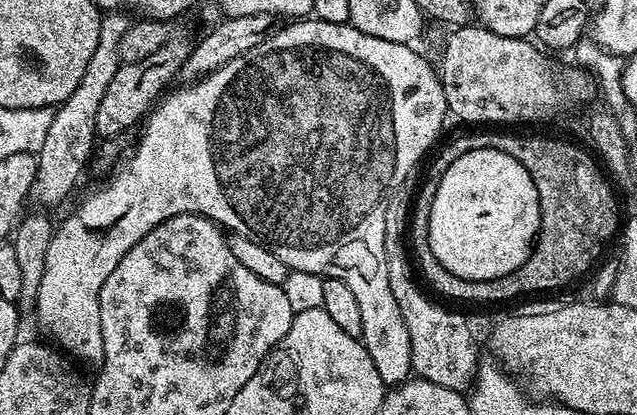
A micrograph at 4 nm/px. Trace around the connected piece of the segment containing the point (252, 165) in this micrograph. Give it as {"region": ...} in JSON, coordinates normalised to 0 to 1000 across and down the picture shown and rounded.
{"region":[[[468,43],[451,55],[455,58],[451,67],[438,65],[430,84],[408,101],[402,120],[389,120],[389,130],[358,149],[358,159],[339,169],[331,183],[322,183],[301,205],[281,210],[281,222],[268,219],[259,236],[250,239],[245,258],[221,301],[223,330],[217,337],[217,359],[212,361],[210,378],[162,453],[154,453],[143,472],[132,475],[124,487],[122,504],[111,520],[99,525],[97,542],[89,542],[82,583],[75,593],[75,622],[69,631],[69,670],[63,675],[57,754],[60,752],[61,786],[80,810],[77,817],[105,860],[118,870],[130,867],[135,877],[148,877],[146,882],[159,880],[163,863],[163,814],[157,805],[157,689],[170,680],[170,660],[176,660],[176,651],[188,641],[188,622],[195,622],[195,612],[201,612],[201,602],[207,602],[207,593],[214,593],[214,583],[220,583],[226,564],[245,554],[245,545],[251,545],[251,535],[264,525],[303,516],[322,520],[356,561],[381,569],[436,610],[440,631],[446,631],[451,648],[496,660],[513,675],[537,675],[540,689],[548,689],[553,708],[559,708],[559,728],[565,735],[565,766],[571,773],[565,817],[578,843],[584,875],[590,880],[590,894],[600,918],[609,930],[617,930],[645,913],[647,814],[641,814],[634,757],[628,757],[628,737],[622,737],[622,718],[615,718],[615,689],[609,680],[603,516],[609,506],[608,475],[630,455],[625,451],[642,429],[644,412],[661,390],[662,373],[689,345],[688,325],[694,318],[694,296],[703,289],[694,198],[683,157],[680,164],[655,125],[655,113],[628,101],[603,101],[603,92],[584,92],[584,82],[559,72],[548,53],[529,58],[524,48],[490,46]]]}

